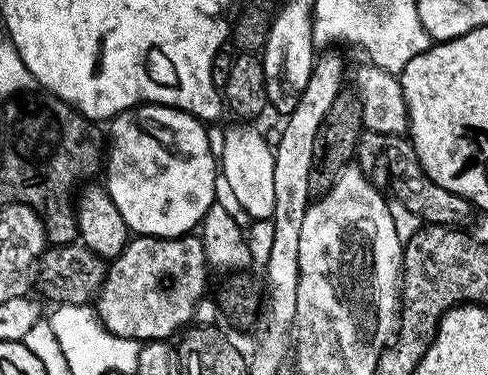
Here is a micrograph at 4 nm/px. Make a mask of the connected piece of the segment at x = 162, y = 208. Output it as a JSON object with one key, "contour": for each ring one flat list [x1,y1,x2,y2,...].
{"contour":[[141,104,131,110,125,110,122,114,117,114,115,118,111,119,110,126,112,126,112,138,110,134,110,141,106,146,106,170,108,166,106,189,110,200,114,200,114,208,118,208,118,212,122,212,122,220,128,225,129,231,133,235,145,238,180,238,184,234,193,233,201,225,207,210,211,208,216,200,214,180,218,173,218,160,210,152,205,123,198,118,193,118,191,114,184,110,174,109,173,106]]}

